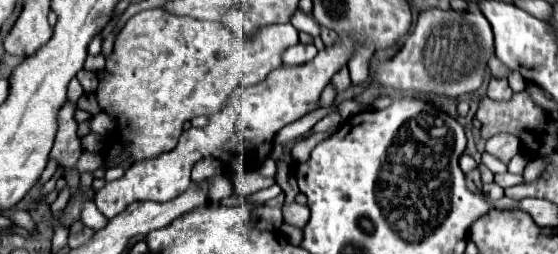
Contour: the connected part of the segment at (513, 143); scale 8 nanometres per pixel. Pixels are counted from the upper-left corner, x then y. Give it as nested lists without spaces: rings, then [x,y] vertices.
[[[500,133],[486,141],[486,153],[498,157],[502,163],[508,163],[518,151],[520,151],[520,141],[514,135]]]

